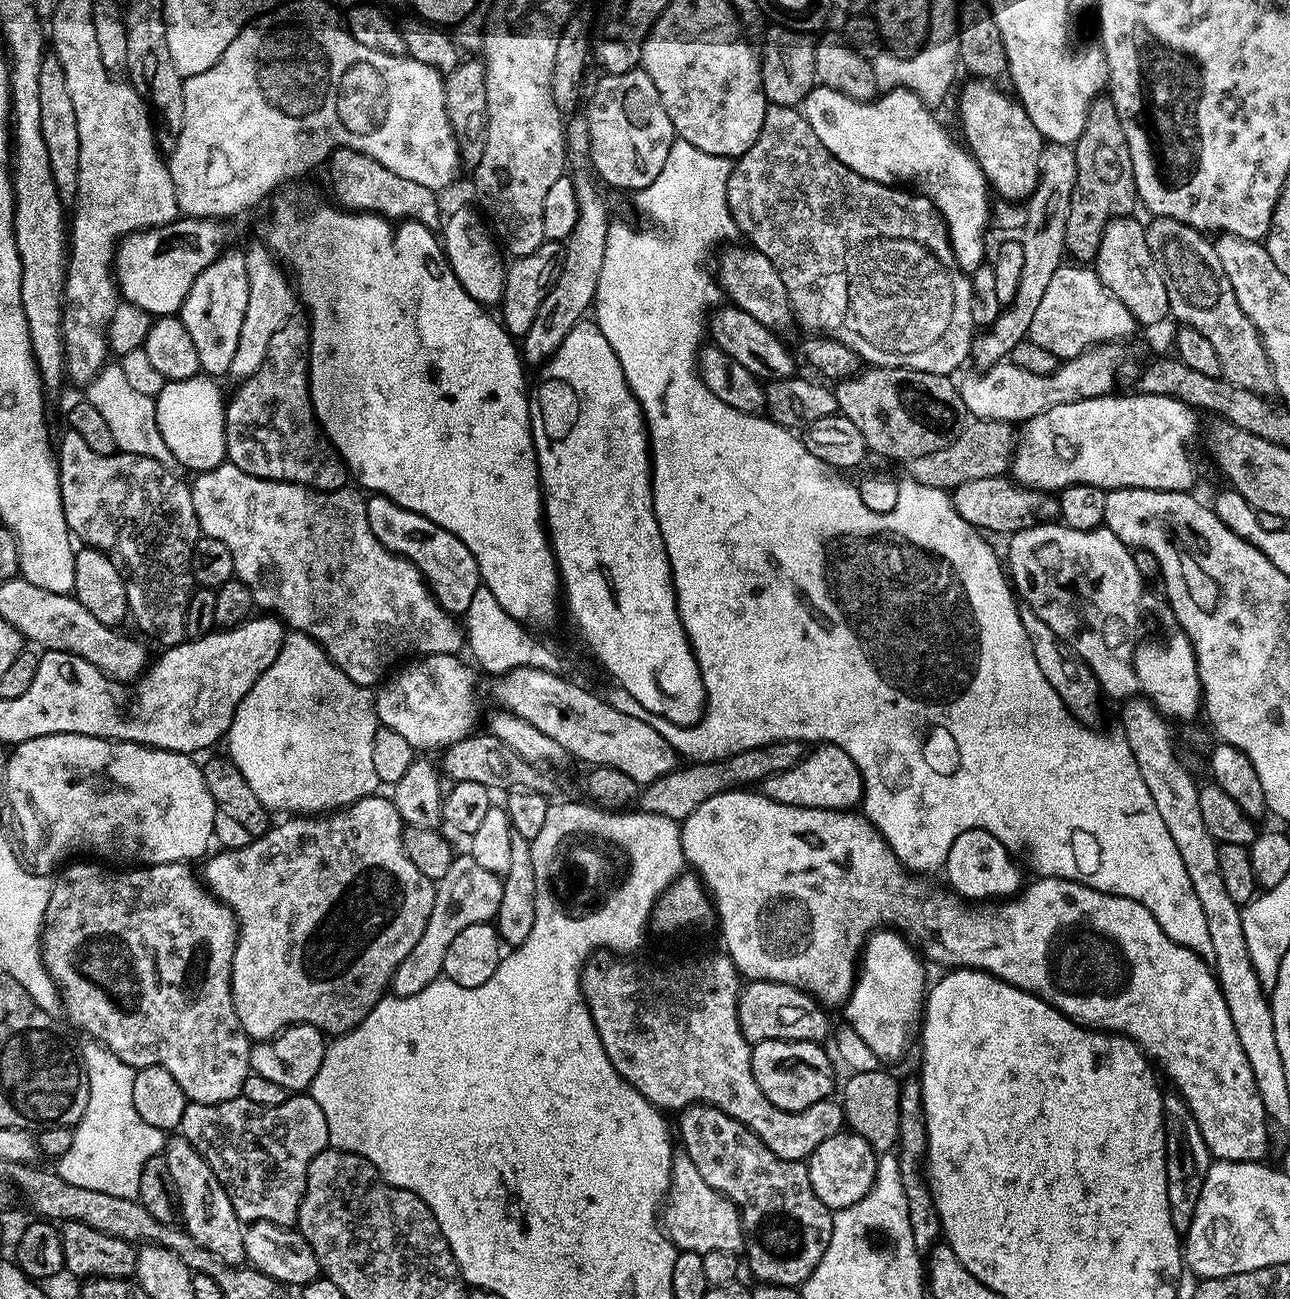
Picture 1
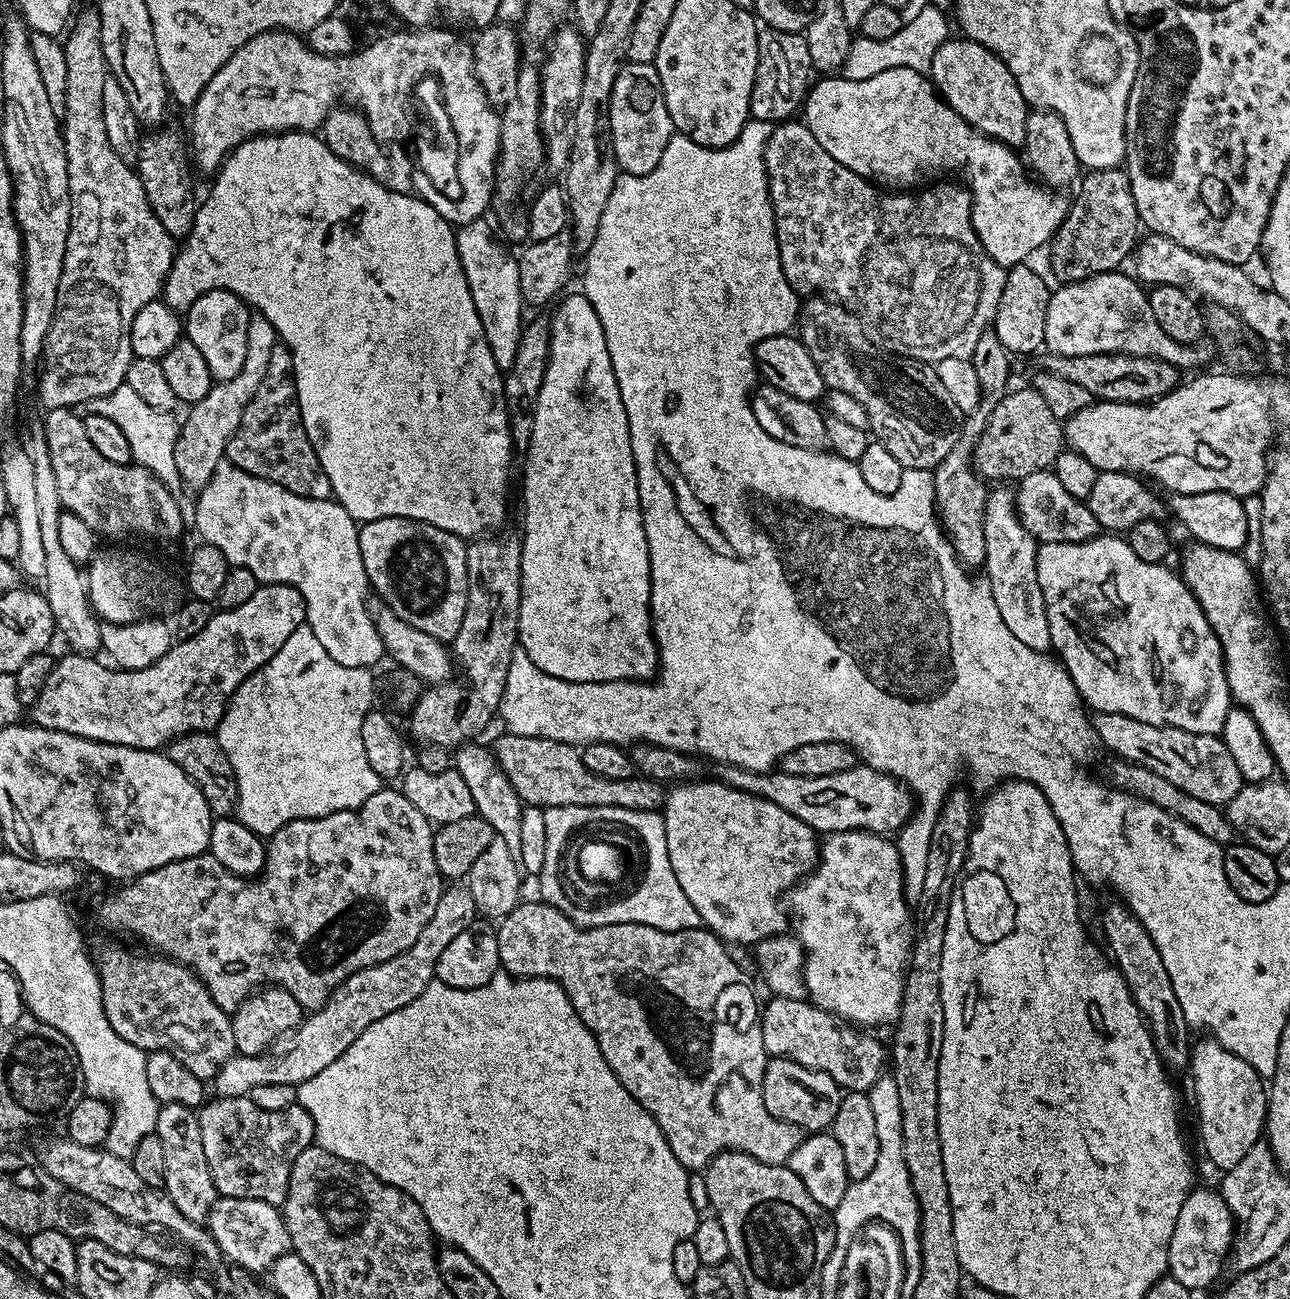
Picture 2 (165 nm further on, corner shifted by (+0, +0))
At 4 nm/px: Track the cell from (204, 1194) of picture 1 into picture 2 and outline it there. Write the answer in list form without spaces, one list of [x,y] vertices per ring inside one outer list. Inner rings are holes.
[[[161,1104],[154,1135],[162,1141],[166,1157],[163,1191],[172,1199],[174,1206],[178,1206],[178,1210],[182,1210],[186,1218],[190,1218],[190,1222],[204,1224],[217,1202],[218,1193],[210,1174],[210,1166],[206,1162],[206,1150],[202,1150],[202,1130],[197,1109]]]

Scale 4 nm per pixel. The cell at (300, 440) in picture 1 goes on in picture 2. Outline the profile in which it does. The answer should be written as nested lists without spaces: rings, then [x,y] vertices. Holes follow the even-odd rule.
[[[277,342],[270,353],[266,378],[262,378],[258,390],[254,390],[254,398],[250,398],[242,422],[230,438],[224,455],[234,466],[246,470],[246,474],[266,478],[302,498],[326,500],[332,496],[330,478],[326,478],[326,470],[322,470],[322,462],[314,446],[310,446],[310,438],[304,429],[292,353],[286,345]]]

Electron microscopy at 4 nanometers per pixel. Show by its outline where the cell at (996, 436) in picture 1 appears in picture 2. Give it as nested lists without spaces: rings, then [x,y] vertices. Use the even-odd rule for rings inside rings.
[[[1024,386],[1017,392],[1009,391],[994,406],[986,430],[982,430],[982,438],[972,451],[972,467],[988,482],[1018,482],[1026,478],[1026,474],[1051,469],[1064,443],[1061,420],[1054,418],[1042,394]]]

